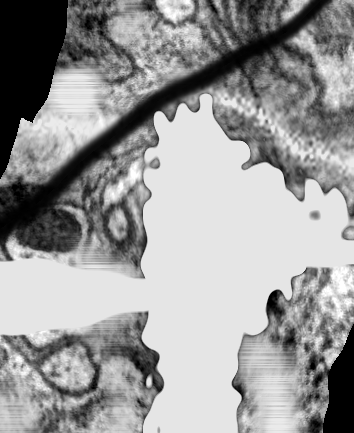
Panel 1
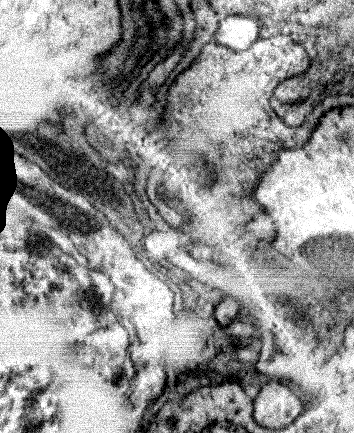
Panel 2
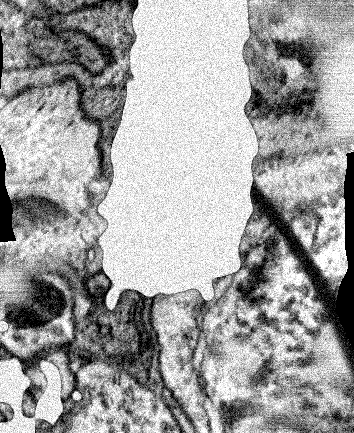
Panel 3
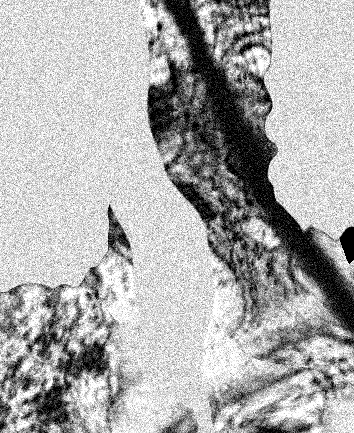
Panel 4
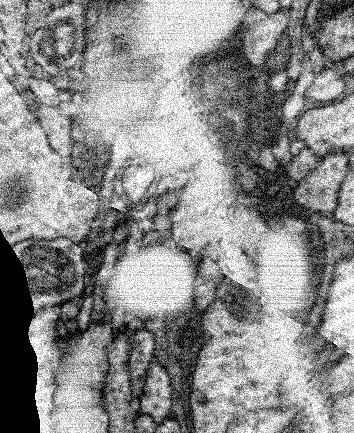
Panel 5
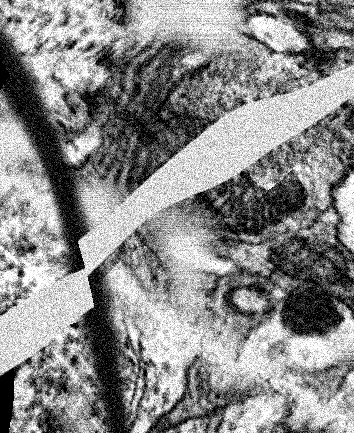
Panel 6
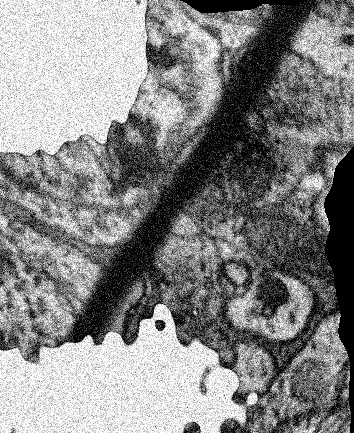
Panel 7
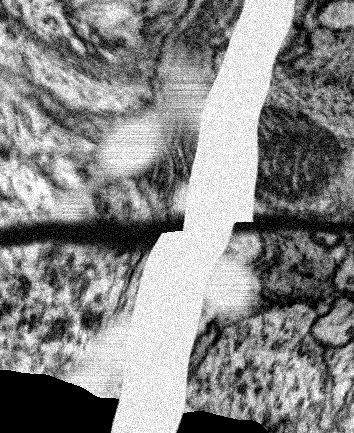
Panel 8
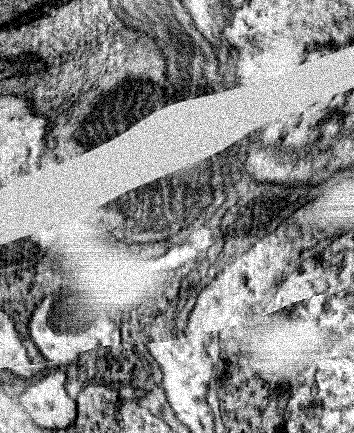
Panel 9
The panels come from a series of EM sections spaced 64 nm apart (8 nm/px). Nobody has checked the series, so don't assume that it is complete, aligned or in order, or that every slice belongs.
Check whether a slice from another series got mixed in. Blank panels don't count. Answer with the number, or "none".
5

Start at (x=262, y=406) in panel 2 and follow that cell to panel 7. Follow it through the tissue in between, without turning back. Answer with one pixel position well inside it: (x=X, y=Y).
(x=251, y=375)

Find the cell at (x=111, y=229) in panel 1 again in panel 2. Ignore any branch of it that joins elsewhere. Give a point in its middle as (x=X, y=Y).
(x=228, y=310)

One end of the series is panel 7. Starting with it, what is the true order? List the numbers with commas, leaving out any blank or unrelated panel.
7, 4, 6, 9, 8, 3, 1, 2

